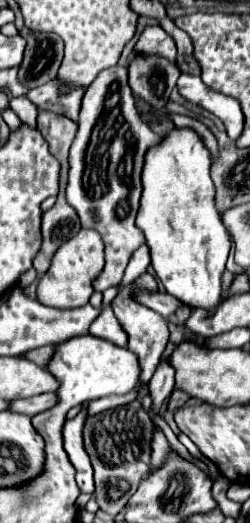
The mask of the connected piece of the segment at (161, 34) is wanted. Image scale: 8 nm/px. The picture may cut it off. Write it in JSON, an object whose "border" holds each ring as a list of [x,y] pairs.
{"border":[[[146,26],[134,50],[140,54],[166,54],[168,60],[176,60],[176,42],[162,26]]]}

